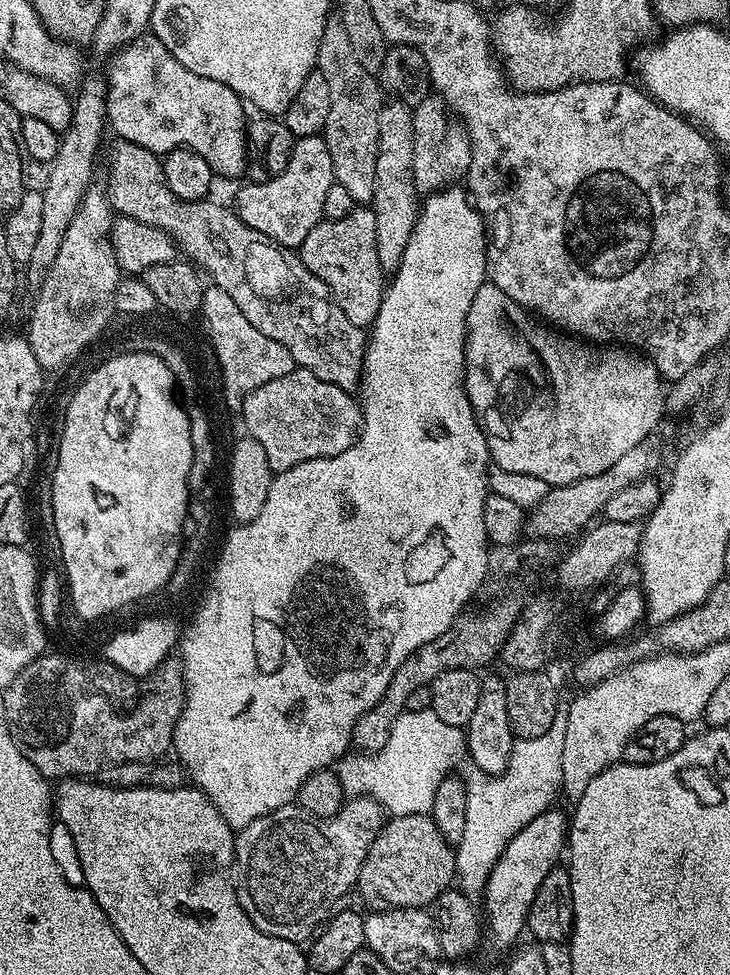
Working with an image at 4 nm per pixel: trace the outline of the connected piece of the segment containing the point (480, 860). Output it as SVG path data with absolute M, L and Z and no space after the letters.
M560 705L558 710L555 712L554 720L550 724L549 730L546 730L546 734L535 736L532 739L516 740L512 746L511 757L508 759L508 769L498 776L487 776L485 772L479 770L472 770L469 776L466 776L466 787L468 789L468 830L466 833L466 845L468 844L468 876L461 875L458 880L459 887L463 891L469 894L480 894L484 891L484 883L488 881L488 875L490 870L494 870L494 866L498 862L498 858L502 854L502 850L506 850L506 846L510 842L510 838L514 838L515 834L521 832L522 828L526 826L527 822L532 822L538 814L547 811L555 802L556 796L559 797L561 790L563 789L563 778L562 778L562 753L563 743L566 740L566 718L568 717L568 709L565 705Z

